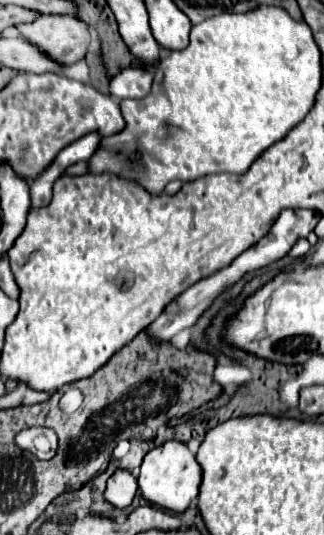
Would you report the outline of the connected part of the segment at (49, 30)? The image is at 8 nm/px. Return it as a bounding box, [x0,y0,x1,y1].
[16,16,90,66]

